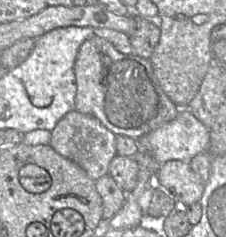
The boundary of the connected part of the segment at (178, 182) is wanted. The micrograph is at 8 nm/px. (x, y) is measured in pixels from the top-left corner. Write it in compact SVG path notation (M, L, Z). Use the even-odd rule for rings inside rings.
M170 160L159 166L156 183L178 203L190 206L200 202L206 182L193 172L190 162Z

